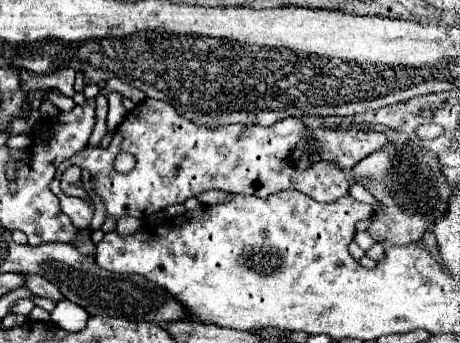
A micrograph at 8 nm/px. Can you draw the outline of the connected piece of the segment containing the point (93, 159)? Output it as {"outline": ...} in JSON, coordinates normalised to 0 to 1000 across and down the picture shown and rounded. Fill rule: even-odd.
{"outline":[[[320,286],[276,332],[233,431],[185,426],[172,449],[128,478],[111,554],[128,577],[133,615],[152,633],[163,665],[193,665],[207,606],[189,595],[189,583],[150,577],[133,560],[128,513],[159,478],[207,513],[233,630],[250,641],[267,630],[311,636],[372,595],[398,595],[407,577],[463,548],[511,566],[554,566],[567,577],[633,548],[693,589],[728,589],[746,566],[759,566],[759,525],[728,478],[693,472],[667,496],[646,496],[628,478],[624,449],[659,397],[663,367],[650,344],[607,350],[585,373],[528,362],[450,373],[389,338],[367,297]],[[263,443],[289,449],[298,466],[293,490],[276,507],[246,490],[246,472]]]}

